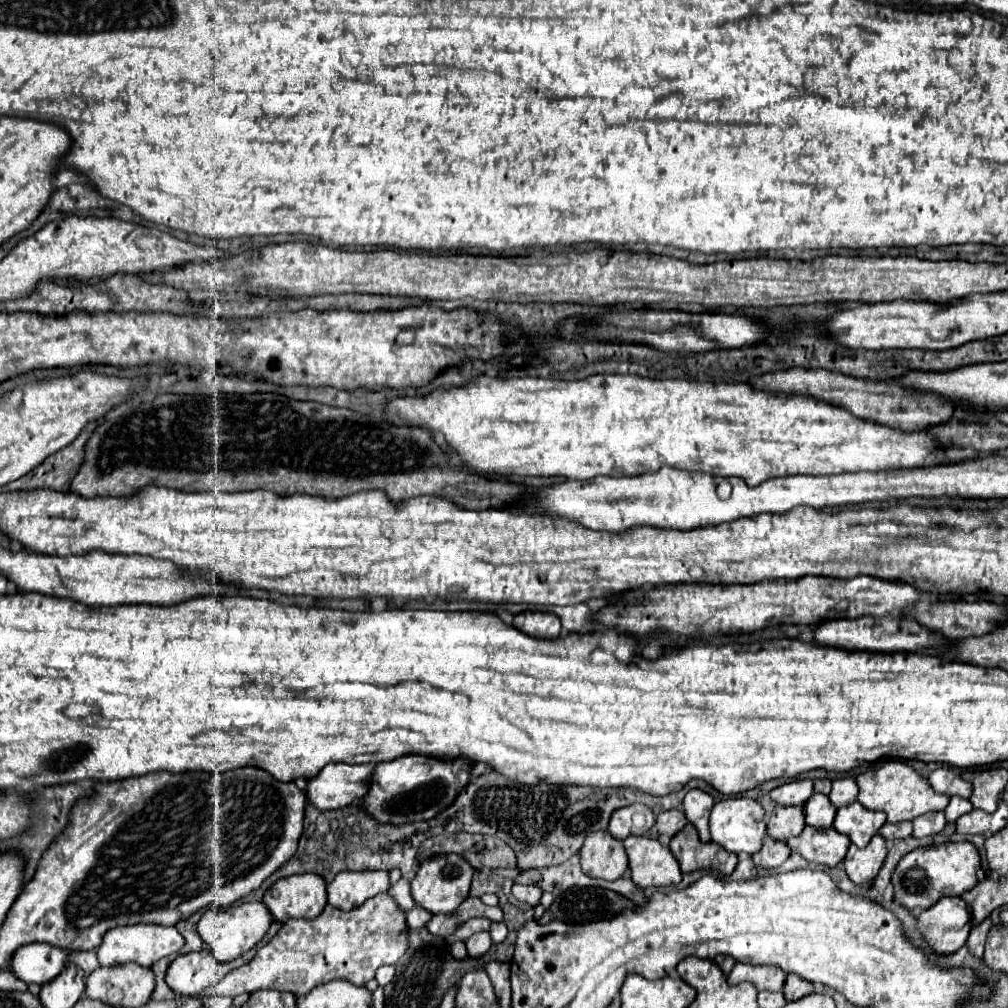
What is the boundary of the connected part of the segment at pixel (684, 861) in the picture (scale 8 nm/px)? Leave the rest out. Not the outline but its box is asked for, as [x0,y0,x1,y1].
[669,823,737,873]

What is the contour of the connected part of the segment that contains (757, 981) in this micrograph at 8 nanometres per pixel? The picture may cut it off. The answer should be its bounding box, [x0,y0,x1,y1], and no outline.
[727,963,785,991]

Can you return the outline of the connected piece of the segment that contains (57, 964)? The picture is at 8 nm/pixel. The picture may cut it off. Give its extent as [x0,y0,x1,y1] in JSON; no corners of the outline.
[9,943,67,985]

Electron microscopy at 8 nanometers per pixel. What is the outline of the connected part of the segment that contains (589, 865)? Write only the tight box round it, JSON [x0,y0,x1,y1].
[579,831,629,881]

